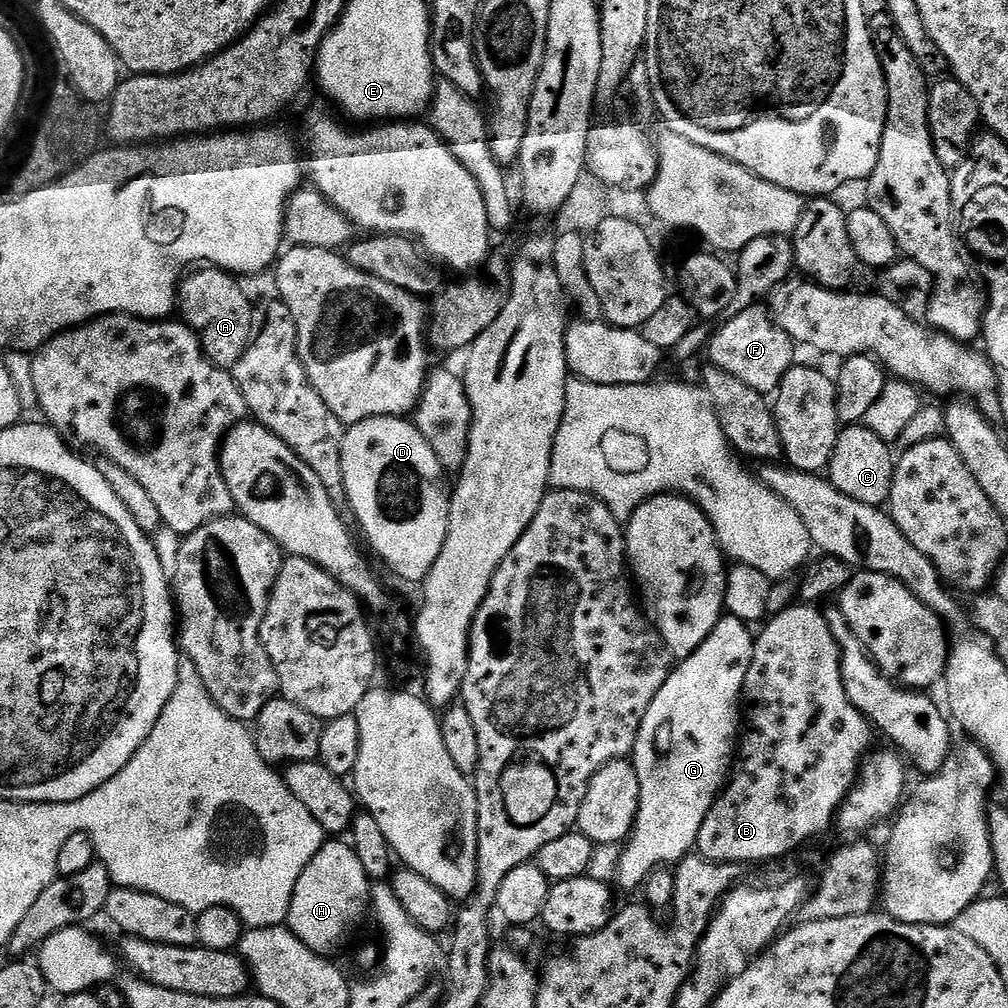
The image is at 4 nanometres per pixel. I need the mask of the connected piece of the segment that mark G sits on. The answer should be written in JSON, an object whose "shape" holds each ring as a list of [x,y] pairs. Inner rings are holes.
{"shape":[[[721,616],[706,642],[669,671],[662,690],[658,690],[654,702],[650,702],[650,710],[646,710],[646,718],[642,718],[630,757],[638,774],[640,805],[632,835],[620,854],[615,879],[617,885],[639,889],[655,868],[675,866],[696,848],[698,830],[702,830],[702,822],[720,795],[734,763],[734,749],[738,744],[736,723],[739,725],[742,720],[742,693],[756,645],[751,630],[738,617]]]}

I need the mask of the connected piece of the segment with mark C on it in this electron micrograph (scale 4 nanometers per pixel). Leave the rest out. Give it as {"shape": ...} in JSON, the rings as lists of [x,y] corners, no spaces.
{"shape":[[[863,423],[841,427],[834,454],[826,469],[827,479],[838,490],[842,490],[846,498],[854,498],[854,502],[862,502],[875,508],[887,505],[894,471],[894,452],[892,456],[888,448],[891,448],[889,441],[878,438],[878,434],[864,427]]]}

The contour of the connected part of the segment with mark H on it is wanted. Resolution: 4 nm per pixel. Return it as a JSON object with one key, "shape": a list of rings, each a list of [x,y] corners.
{"shape":[[[340,838],[329,839],[310,858],[310,866],[302,870],[302,878],[294,886],[286,927],[312,952],[332,954],[328,952],[342,947],[348,935],[363,922],[364,915],[369,915],[369,887],[362,858],[358,858],[351,843]]]}

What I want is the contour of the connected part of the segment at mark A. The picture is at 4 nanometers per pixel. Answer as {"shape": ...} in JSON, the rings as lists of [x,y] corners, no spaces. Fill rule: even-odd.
{"shape":[[[200,266],[189,271],[181,279],[175,311],[178,316],[180,312],[179,319],[199,338],[206,358],[219,368],[235,368],[254,339],[254,306],[246,298],[246,294],[242,294],[239,279],[233,273],[225,272],[223,268]]]}

